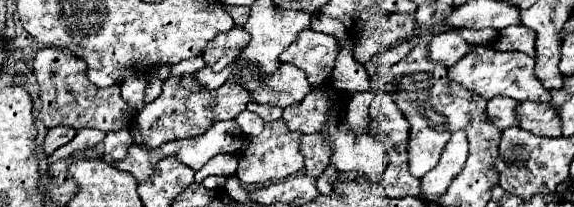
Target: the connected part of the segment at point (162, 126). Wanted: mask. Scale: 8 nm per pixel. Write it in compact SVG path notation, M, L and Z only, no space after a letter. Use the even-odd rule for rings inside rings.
M183 75L183 77L169 77L163 83L163 93L153 101L147 103L139 115L131 123L131 135L137 145L143 147L159 147L173 139L183 137L197 137L203 135L215 121L223 119L235 119L241 111L245 111L245 105L251 101L251 93L241 87L239 75L227 79L219 89L205 89L195 81L195 75Z

